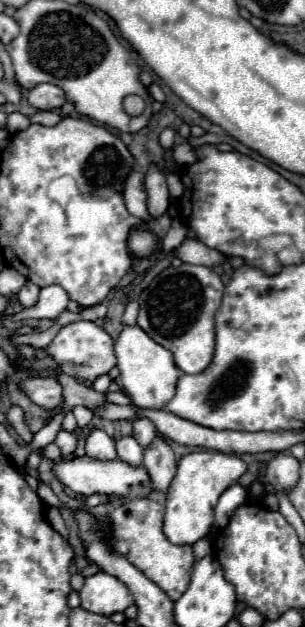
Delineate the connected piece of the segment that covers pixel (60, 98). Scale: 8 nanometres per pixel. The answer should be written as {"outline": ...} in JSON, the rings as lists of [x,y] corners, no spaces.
{"outline":[[[42,83],[42,85],[36,85],[34,89],[28,91],[28,103],[36,109],[54,111],[66,103],[66,95],[60,87],[52,85],[52,83]]]}

